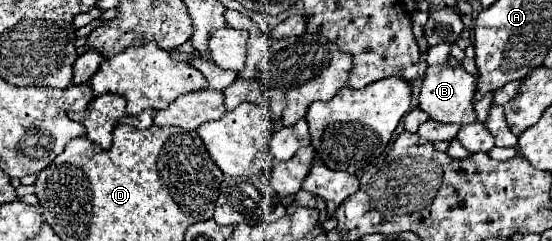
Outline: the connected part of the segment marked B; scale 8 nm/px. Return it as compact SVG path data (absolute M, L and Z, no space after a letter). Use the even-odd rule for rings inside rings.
M461 64L453 66L429 66L423 76L423 86L419 94L419 108L431 116L431 120L441 124L471 124L477 122L477 114L473 110L475 96L475 76L463 70Z

